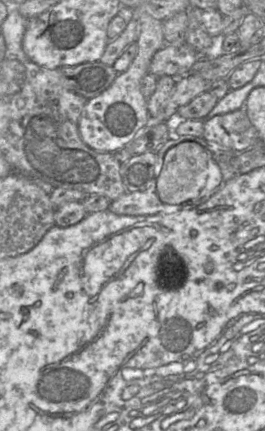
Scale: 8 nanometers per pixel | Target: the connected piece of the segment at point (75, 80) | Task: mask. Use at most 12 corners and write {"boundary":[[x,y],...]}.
{"boundary":[[101,61],[59,69],[66,87],[88,100],[118,75]]}

